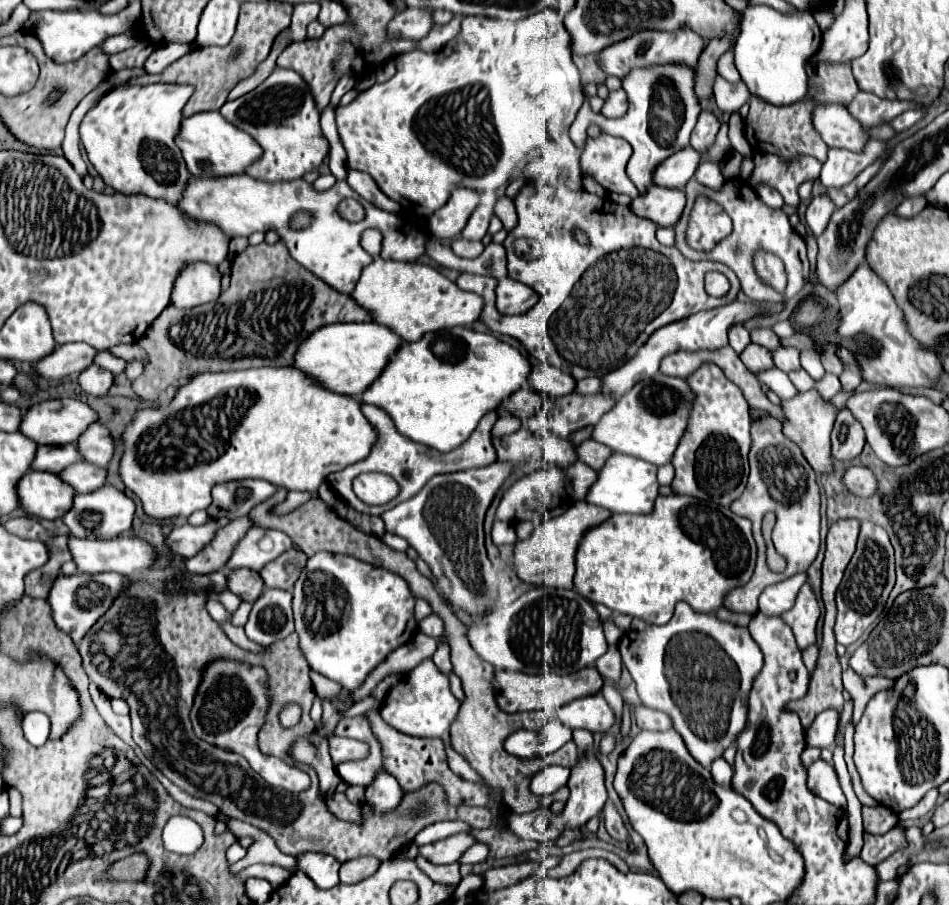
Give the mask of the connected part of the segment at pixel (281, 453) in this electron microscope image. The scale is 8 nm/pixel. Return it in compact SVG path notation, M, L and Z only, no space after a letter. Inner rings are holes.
M249 368L233 372L205 372L197 374L189 384L181 386L175 398L165 408L137 410L131 422L125 426L123 456L119 462L121 482L141 500L143 512L149 518L165 520L175 516L189 516L195 510L205 510L211 504L211 488L219 480L245 480L261 478L287 490L309 492L317 496L317 488L331 472L343 470L349 464L369 456L373 440L377 440L375 428L367 422L359 410L359 400L335 394L315 386L303 372L295 368ZM141 444L151 444L153 458L157 462L191 462L187 468L151 468L137 464L137 450Z

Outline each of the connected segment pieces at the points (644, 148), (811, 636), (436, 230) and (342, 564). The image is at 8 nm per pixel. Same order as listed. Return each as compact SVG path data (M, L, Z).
M685 64L635 68L623 78L623 88L629 98L629 108L621 118L615 118L615 120L609 120L599 113L594 113L589 105L588 96L585 95L583 108L579 110L577 120L569 128L569 138L575 150L581 152L585 142L585 128L591 122L595 122L603 132L611 136L625 138L633 148L633 156L627 162L627 176L633 180L639 192L645 192L645 188L653 184L651 182L653 166L657 166L661 160L665 160L673 152L679 152L689 146L689 134L701 112L701 104L695 94L695 70Z
M803 584L797 594L795 606L781 616L791 626L799 648L805 648L815 642L815 626L821 615L819 599L814 592L811 592L809 584Z
M455 188L447 204L427 218L431 232L437 238L457 238L465 228L471 212L477 208L481 194L471 188Z
M317 552L307 560L293 588L293 616L301 654L311 670L355 690L389 652L415 636L413 604L413 594L397 574L351 556Z

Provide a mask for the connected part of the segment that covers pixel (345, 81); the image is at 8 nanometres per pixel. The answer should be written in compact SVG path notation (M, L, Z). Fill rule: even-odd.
M341 76L339 80L337 80L337 86L335 86L335 90L333 90L333 94L331 94L331 106L335 110L340 104L340 99L345 92L349 92L353 88L353 78L351 76Z

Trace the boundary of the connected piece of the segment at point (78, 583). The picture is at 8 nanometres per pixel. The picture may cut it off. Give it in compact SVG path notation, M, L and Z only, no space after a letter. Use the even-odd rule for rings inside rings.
M105 572L105 574L73 574L73 576L63 576L59 574L51 590L47 594L47 604L51 606L53 622L59 630L71 636L71 640L77 644L85 632L97 622L97 616L105 614L105 608L113 602L113 596L125 588L125 578L117 576L115 572Z

